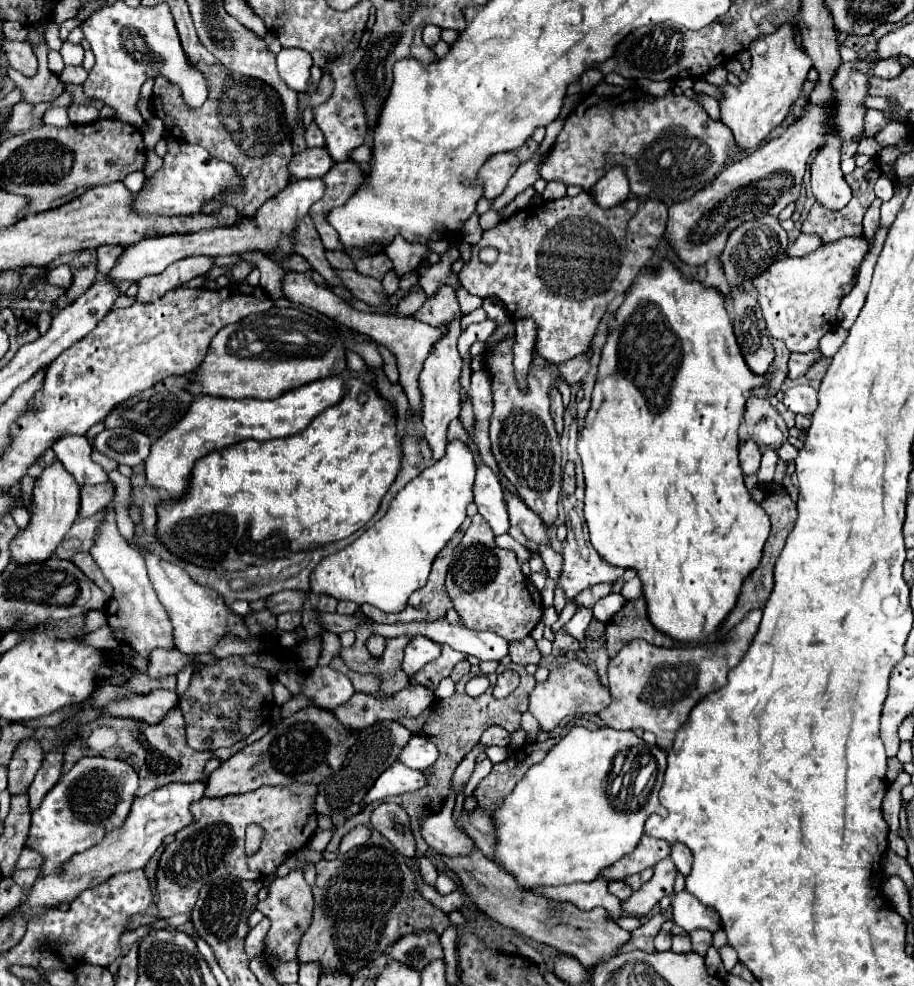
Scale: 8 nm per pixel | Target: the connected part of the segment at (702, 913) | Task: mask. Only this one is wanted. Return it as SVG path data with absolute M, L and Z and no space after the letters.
M686 891L674 895L672 909L676 925L686 929L688 933L694 929L708 929L710 933L716 933L720 929L720 917Z

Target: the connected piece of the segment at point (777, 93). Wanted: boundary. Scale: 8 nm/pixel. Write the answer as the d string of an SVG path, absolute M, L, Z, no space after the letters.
M784 23L784 27L780 27L780 31L774 31L772 35L760 35L760 39L752 43L750 53L752 67L748 71L748 79L740 87L728 82L724 66L708 71L706 81L724 89L724 101L720 103L722 123L732 129L734 139L740 147L754 151L766 141L770 131L786 119L790 107L802 95L808 71L812 69L812 59L808 59L808 53L798 47L796 31L792 31L788 23Z

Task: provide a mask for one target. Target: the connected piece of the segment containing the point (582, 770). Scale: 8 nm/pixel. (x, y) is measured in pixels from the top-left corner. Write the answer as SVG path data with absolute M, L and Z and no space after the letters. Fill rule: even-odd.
M574 727L558 745L554 745L548 757L542 763L536 763L530 771L526 771L524 779L516 785L516 789L504 799L502 807L494 813L496 823L496 863L516 877L518 885L530 889L534 885L564 885L576 881L594 881L602 869L610 867L622 855L628 855L636 849L644 823L653 813L665 817L668 811L661 808L658 793L662 787L666 771L666 751L648 745L644 739L636 737L634 731L616 731L612 727L600 727L596 731L588 731L584 727ZM640 745L640 773L648 769L646 765L654 765L652 775L646 779L642 791L650 793L646 805L636 811L618 811L612 807L610 795L606 795L606 777L612 771L612 761L622 749L630 749Z

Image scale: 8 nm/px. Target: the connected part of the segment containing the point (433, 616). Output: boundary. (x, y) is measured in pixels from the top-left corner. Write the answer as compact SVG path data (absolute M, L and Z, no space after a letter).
M456 531L456 535L448 541L448 545L440 551L440 555L436 557L432 565L428 583L408 599L408 605L402 613L382 613L370 607L370 617L376 623L412 623L412 621L430 623L430 621L446 617L448 609L452 609L452 599L446 593L444 579L446 579L448 565L452 561L452 553L458 547L462 535L464 531Z

